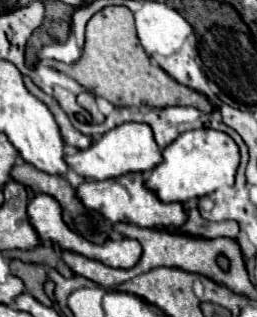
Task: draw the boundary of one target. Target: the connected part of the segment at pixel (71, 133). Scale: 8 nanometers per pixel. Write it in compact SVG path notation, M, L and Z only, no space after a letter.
M25 77L25 87L37 97L37 99L41 99L47 107L49 107L49 111L53 113L53 117L55 117L55 121L57 121L57 125L59 125L59 131L61 131L61 137L63 137L63 141L67 143L67 145L71 145L71 147L77 147L77 149L85 149L85 147L89 147L89 143L91 143L91 137L87 137L87 135L83 135L81 131L77 131L73 125L71 125L71 121L69 121L69 117L63 113L63 109L59 107L59 103L51 97L51 95L47 95L47 93L43 93L29 77Z

